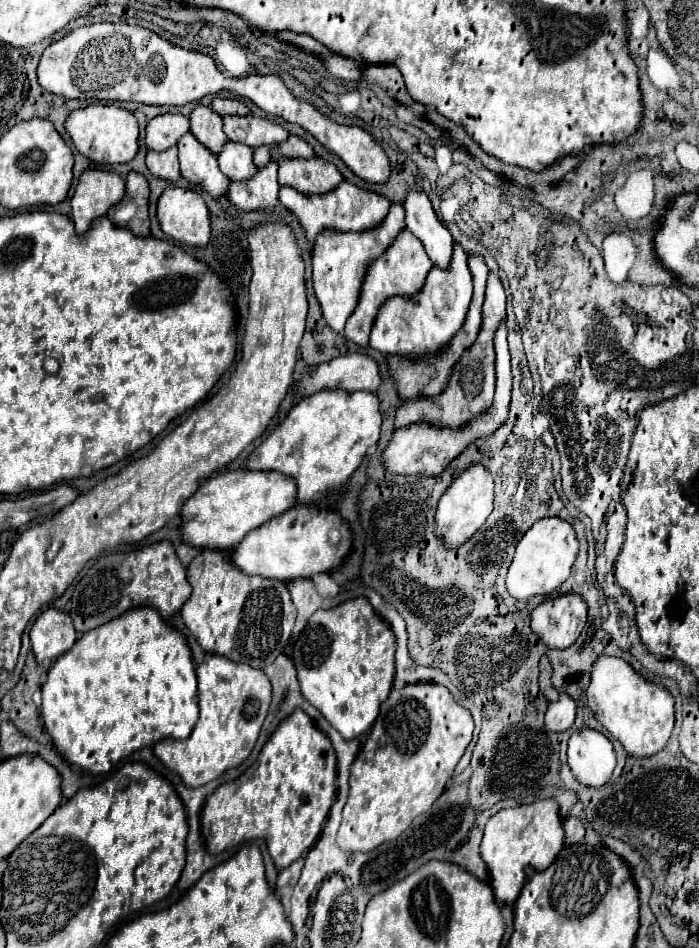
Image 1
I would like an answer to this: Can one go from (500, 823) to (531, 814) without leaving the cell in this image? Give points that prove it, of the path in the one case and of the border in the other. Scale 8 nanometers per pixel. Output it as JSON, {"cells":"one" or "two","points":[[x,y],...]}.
{"cells":"one","points":[[517,818]]}

